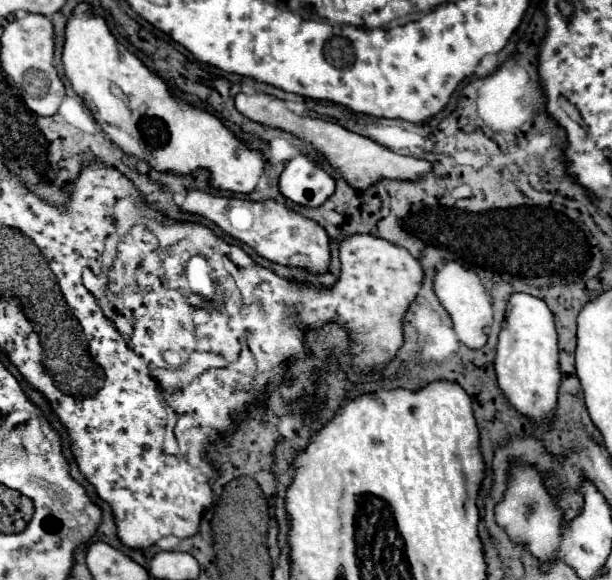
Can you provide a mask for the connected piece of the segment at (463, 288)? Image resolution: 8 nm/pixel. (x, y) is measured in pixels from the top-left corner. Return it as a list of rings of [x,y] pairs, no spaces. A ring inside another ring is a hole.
[[[444,262],[434,276],[434,292],[444,310],[450,314],[458,340],[468,348],[482,348],[488,340],[486,328],[492,324],[492,304],[478,274],[474,274],[466,266],[460,266],[460,262]]]

